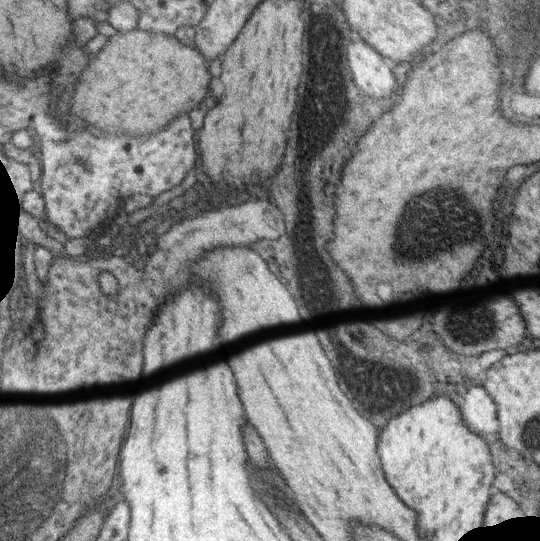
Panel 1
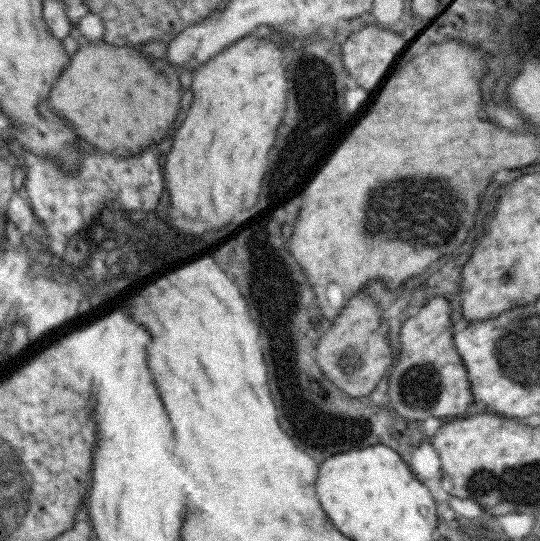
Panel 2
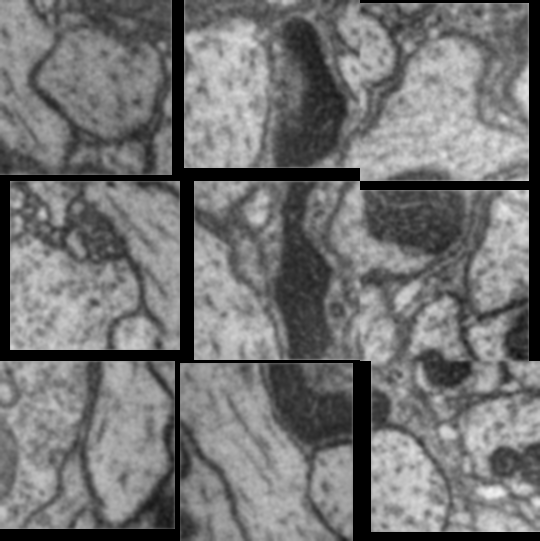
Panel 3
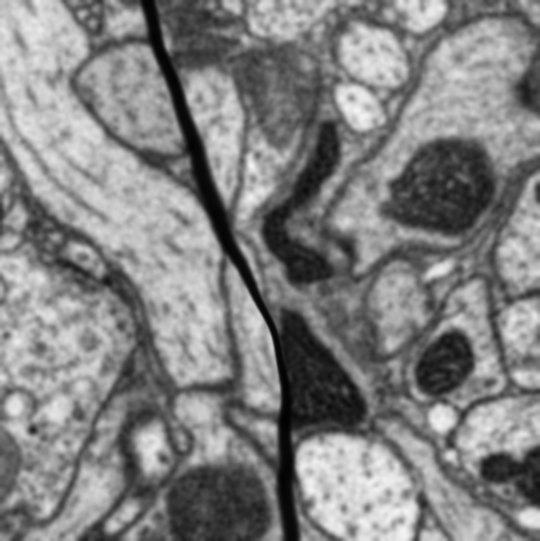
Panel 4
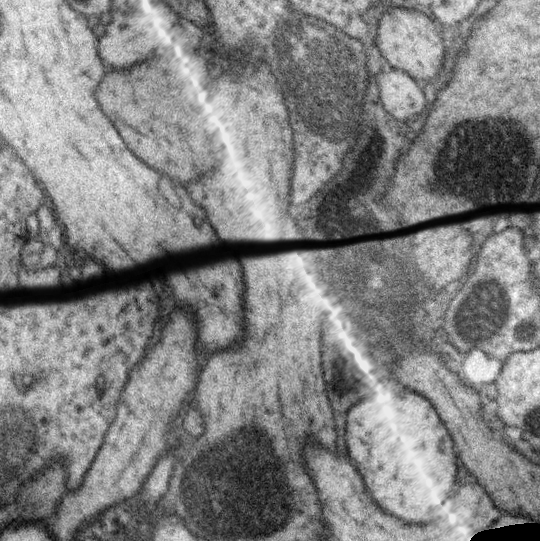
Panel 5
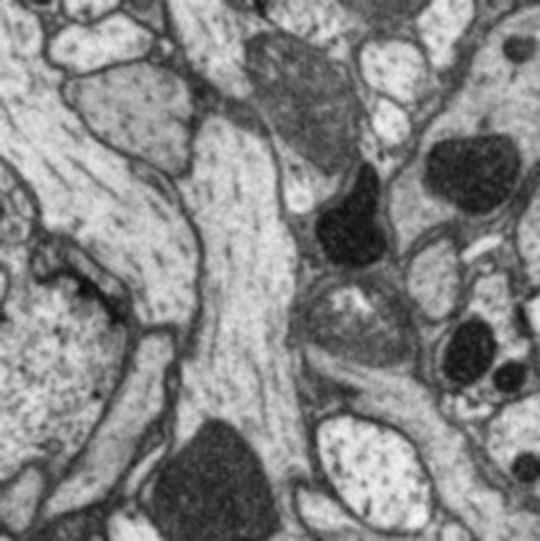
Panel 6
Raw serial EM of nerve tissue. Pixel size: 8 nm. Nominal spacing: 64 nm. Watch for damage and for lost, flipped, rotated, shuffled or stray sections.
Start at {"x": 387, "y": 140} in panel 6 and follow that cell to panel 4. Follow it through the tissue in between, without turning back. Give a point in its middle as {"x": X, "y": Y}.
{"x": 362, "y": 108}

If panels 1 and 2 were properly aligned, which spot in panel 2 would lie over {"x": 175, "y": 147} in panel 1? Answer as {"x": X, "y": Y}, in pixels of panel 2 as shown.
{"x": 143, "y": 167}

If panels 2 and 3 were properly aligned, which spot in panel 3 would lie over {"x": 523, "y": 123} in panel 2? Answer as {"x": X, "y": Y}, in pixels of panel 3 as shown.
{"x": 505, "y": 123}

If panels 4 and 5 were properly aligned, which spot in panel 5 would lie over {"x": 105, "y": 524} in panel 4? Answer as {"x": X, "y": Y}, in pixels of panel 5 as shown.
{"x": 128, "y": 510}

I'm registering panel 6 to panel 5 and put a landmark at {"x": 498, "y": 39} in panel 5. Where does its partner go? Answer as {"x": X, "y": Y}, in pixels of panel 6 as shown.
{"x": 484, "y": 58}

